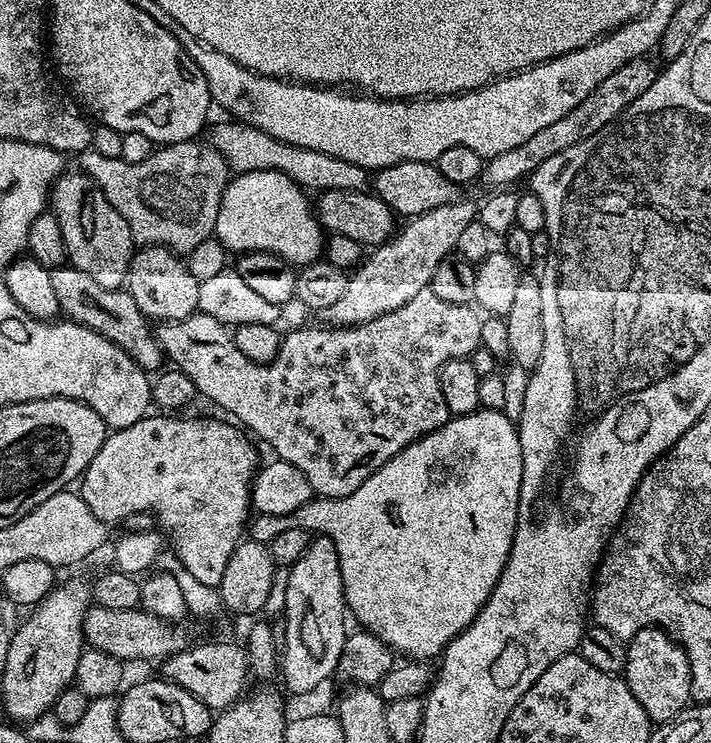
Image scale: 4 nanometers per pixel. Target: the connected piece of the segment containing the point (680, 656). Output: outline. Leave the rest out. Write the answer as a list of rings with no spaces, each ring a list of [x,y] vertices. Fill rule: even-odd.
[[[643,628],[627,641],[628,653],[626,654],[626,666],[623,670],[624,681],[630,686],[630,694],[638,698],[642,710],[646,710],[648,719],[653,725],[667,724],[676,719],[685,708],[689,707],[692,700],[692,675],[690,674],[690,662],[683,648],[661,628]]]

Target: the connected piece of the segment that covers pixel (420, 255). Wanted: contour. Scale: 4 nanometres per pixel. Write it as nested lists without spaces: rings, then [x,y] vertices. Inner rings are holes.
[[[461,198],[440,206],[438,210],[409,219],[405,223],[408,225],[405,228],[403,225],[392,239],[367,253],[363,263],[351,273],[346,294],[342,294],[334,306],[319,309],[318,316],[324,319],[321,321],[333,328],[357,328],[359,324],[382,318],[382,314],[390,314],[390,310],[398,310],[398,306],[406,306],[414,294],[431,285],[438,262],[453,255],[462,226],[477,216],[477,201]]]

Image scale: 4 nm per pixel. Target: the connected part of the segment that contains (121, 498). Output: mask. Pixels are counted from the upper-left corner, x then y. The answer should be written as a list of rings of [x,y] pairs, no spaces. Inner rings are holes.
[[[149,414],[134,422],[134,426],[117,428],[105,435],[104,445],[98,454],[94,454],[79,481],[78,495],[94,515],[105,522],[124,522],[131,512],[152,513],[167,539],[172,539],[171,551],[180,559],[182,566],[194,574],[198,582],[218,586],[232,551],[245,535],[253,511],[252,481],[258,471],[257,445],[227,419],[199,420],[196,416],[184,416],[188,414],[156,415],[160,416]]]

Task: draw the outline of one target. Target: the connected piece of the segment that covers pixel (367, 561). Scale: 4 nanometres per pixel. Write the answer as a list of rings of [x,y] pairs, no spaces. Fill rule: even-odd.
[[[481,410],[471,412],[469,416],[458,416],[449,419],[447,424],[434,429],[420,440],[415,440],[406,446],[386,466],[374,470],[354,494],[344,496],[340,500],[327,498],[313,498],[309,504],[292,512],[292,520],[300,520],[313,533],[329,536],[338,552],[338,562],[341,563],[342,590],[347,611],[357,620],[359,627],[366,632],[374,633],[382,642],[386,642],[393,653],[404,655],[416,662],[428,662],[439,657],[451,640],[462,630],[474,622],[474,618],[482,610],[482,606],[490,598],[494,586],[500,580],[502,570],[508,561],[508,555],[514,542],[516,533],[516,519],[518,518],[518,502],[520,501],[520,487],[522,486],[522,446],[517,425],[503,412],[489,412]]]

